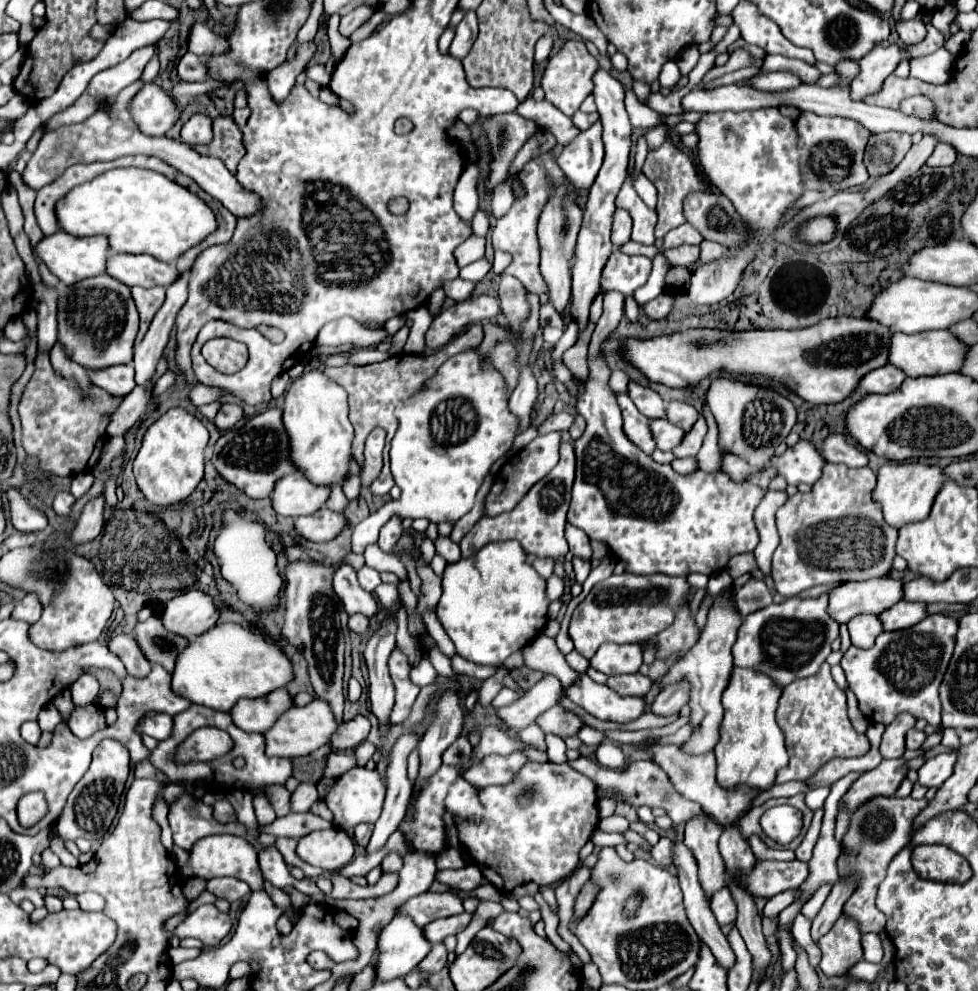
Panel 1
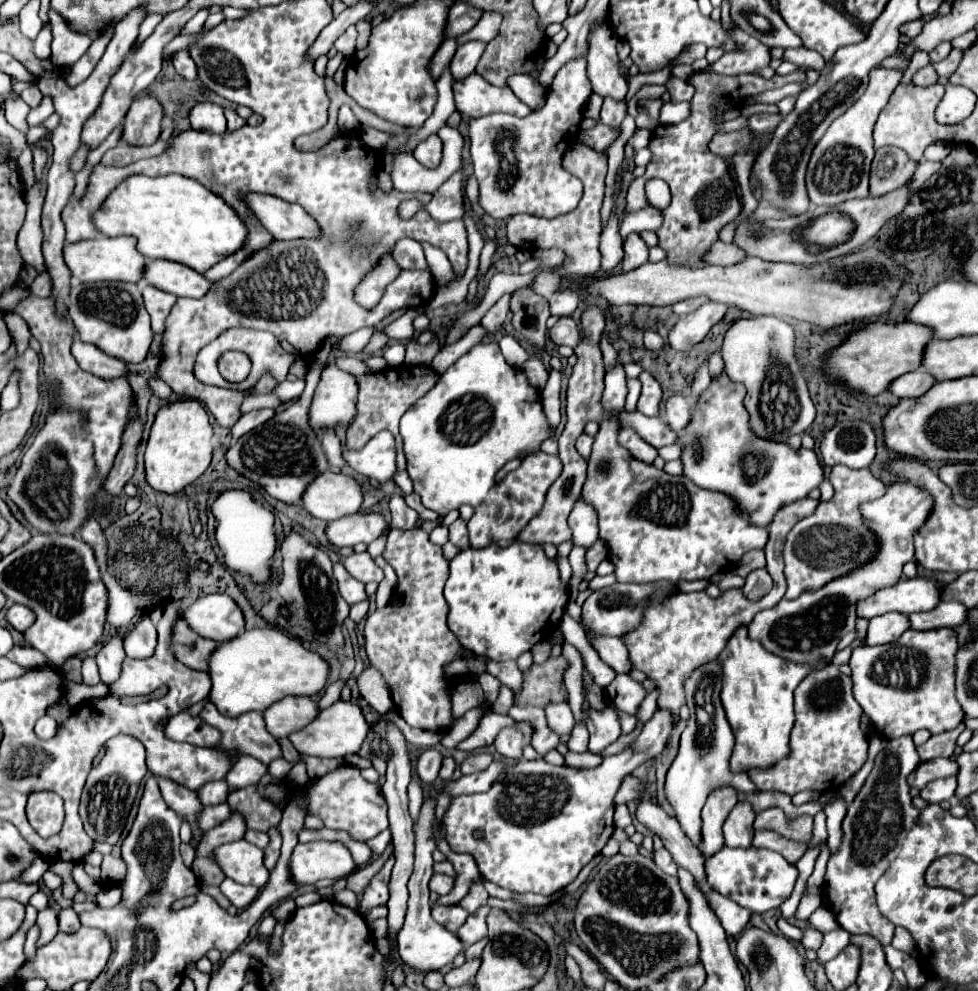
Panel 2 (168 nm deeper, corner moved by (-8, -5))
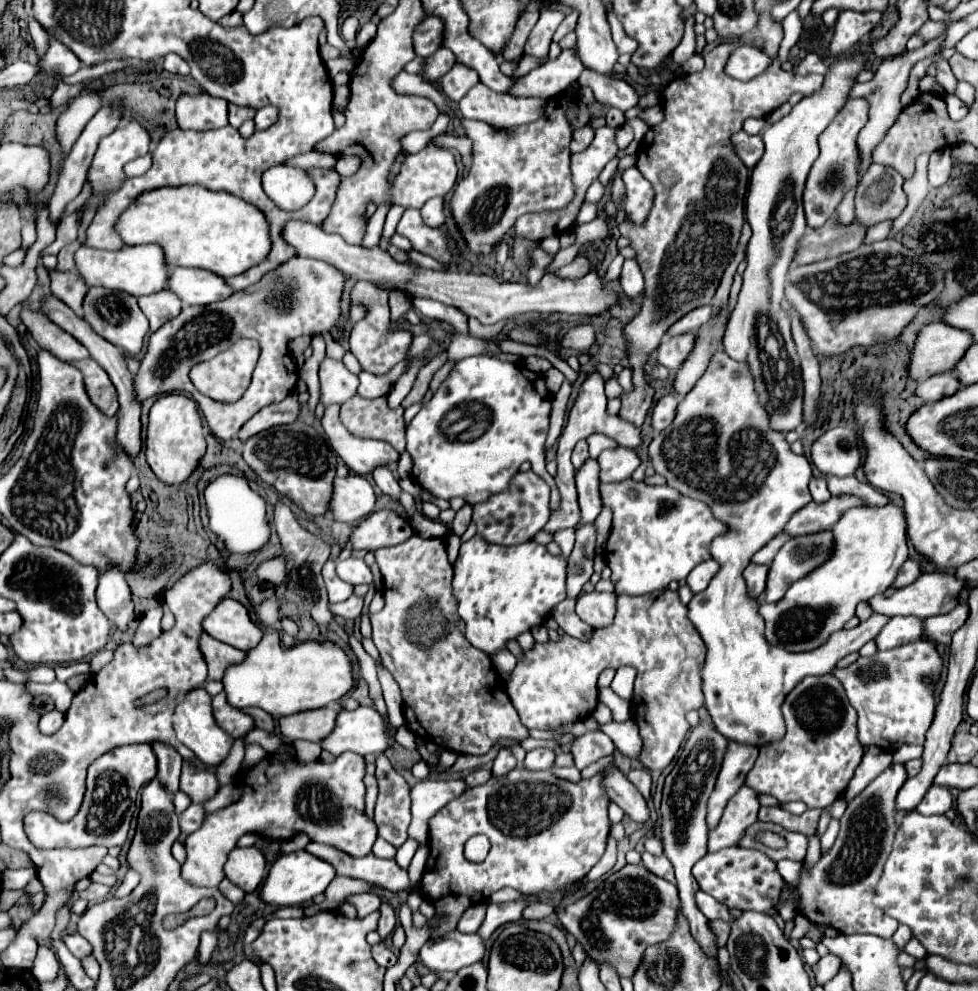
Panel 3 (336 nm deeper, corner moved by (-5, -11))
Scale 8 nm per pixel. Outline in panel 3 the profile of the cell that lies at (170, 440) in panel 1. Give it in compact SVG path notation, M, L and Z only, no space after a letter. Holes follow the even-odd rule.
M167 394L161 396L149 412L147 428L147 462L153 474L167 486L185 482L195 468L199 466L205 454L205 434L201 426L201 416L197 404L185 394Z

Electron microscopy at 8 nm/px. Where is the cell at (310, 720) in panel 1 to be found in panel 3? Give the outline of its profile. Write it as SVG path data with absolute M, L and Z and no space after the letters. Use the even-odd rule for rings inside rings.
M359 706L357 710L341 710L335 718L335 728L327 738L321 740L321 748L333 756L343 752L355 752L359 756L377 754L391 746L393 742L385 736L383 718L375 708Z

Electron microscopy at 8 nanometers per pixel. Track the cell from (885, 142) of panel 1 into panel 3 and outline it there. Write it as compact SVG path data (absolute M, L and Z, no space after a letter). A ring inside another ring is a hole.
M871 164L855 194L855 216L865 226L895 220L907 206L901 174L883 164Z

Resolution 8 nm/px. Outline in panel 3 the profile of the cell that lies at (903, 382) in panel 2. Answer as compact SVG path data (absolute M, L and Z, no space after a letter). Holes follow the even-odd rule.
M945 372L945 374L937 374L919 382L915 388L915 396L923 398L923 402L935 402L943 396L949 396L957 388L961 386L959 382L955 382L955 376L951 372Z

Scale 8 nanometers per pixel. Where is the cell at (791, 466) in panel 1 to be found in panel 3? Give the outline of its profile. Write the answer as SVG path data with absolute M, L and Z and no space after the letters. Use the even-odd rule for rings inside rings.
M723 350L715 352L705 374L677 406L675 422L667 426L667 430L659 432L649 444L649 456L655 472L663 474L669 486L677 488L685 496L709 504L715 518L723 520L731 530L729 534L715 538L715 544L711 544L713 560L721 564L721 570L715 574L711 584L703 592L695 594L689 602L689 618L707 646L707 662L701 678L705 678L705 706L713 718L713 724L727 740L733 742L751 744L757 748L769 742L777 742L785 736L781 706L787 694L805 676L823 676L833 672L835 664L843 656L847 656L849 652L857 652L863 644L873 640L889 618L873 614L867 622L861 622L853 630L839 630L839 634L831 634L831 638L823 646L819 646L819 650L811 650L807 654L787 654L787 650L779 650L779 646L771 646L765 640L763 618L759 618L757 612L759 602L747 596L743 570L747 568L751 554L755 554L755 550L763 548L771 538L775 538L783 530L791 514L795 514L803 504L811 500L807 486L813 478L813 470L805 456L791 452L789 444L785 442L785 434L769 428L767 414L763 414L763 406L759 406L755 398L751 372L745 362L731 360Z

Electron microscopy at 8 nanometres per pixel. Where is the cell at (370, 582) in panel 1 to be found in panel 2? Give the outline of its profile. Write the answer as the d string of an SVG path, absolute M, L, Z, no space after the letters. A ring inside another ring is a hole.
M368 552L362 554L350 554L348 558L342 560L344 568L360 582L380 582L384 578L384 572L376 566L376 562L370 558Z

